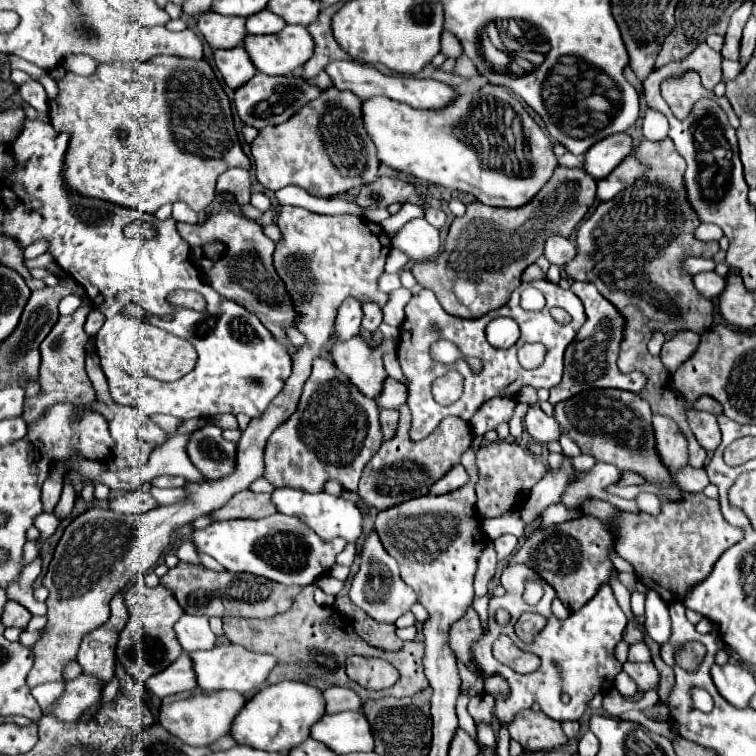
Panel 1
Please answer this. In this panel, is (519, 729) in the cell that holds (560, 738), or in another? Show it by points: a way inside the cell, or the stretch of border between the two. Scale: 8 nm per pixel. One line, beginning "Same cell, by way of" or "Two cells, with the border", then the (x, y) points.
Same cell, by way of (539, 732)

